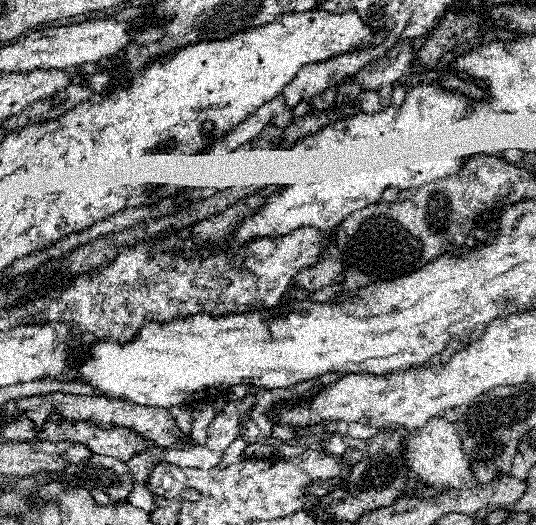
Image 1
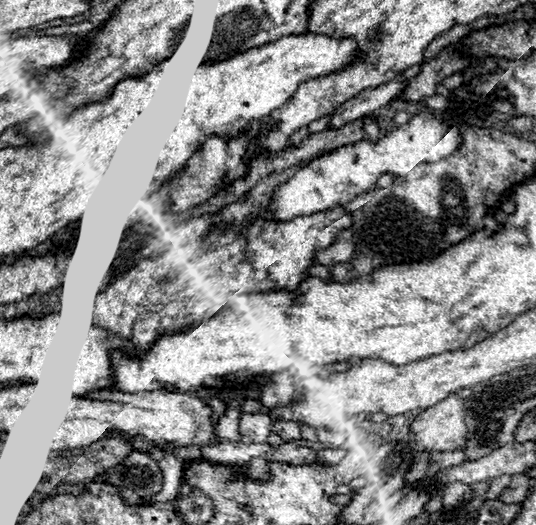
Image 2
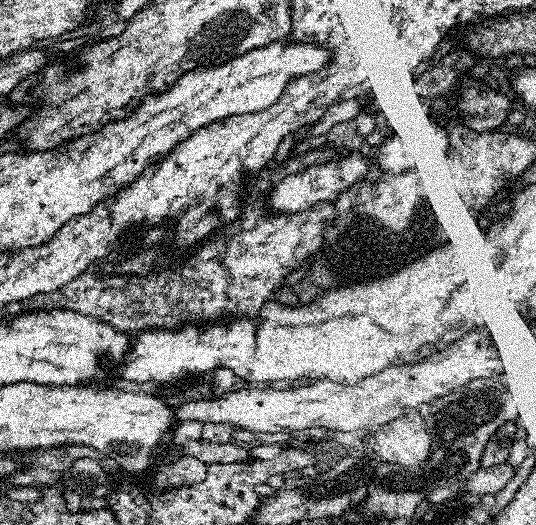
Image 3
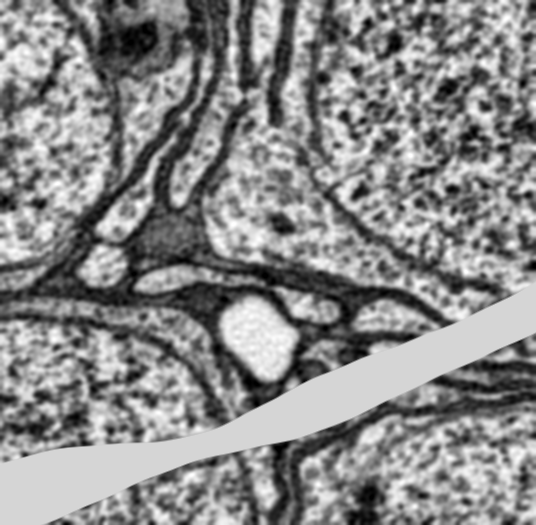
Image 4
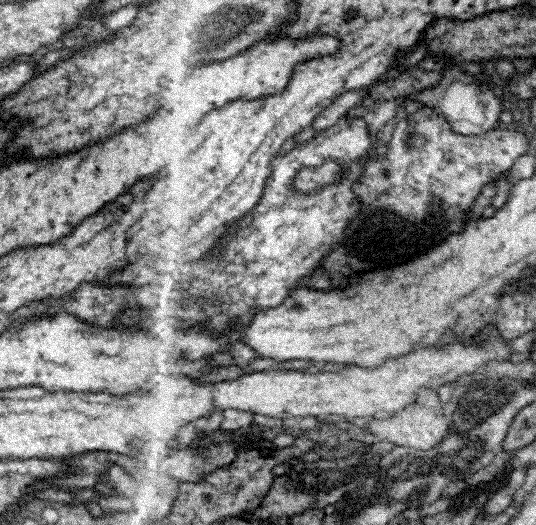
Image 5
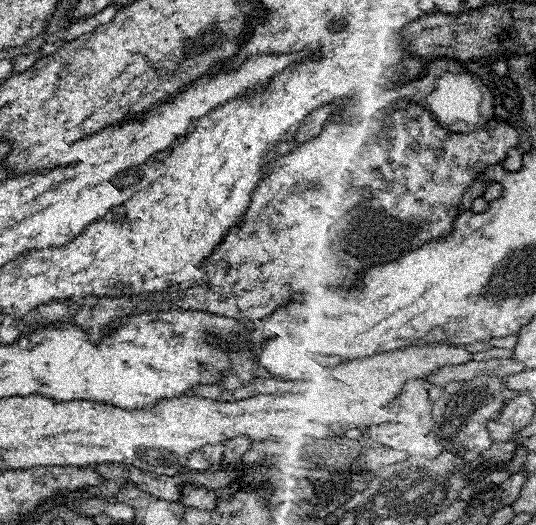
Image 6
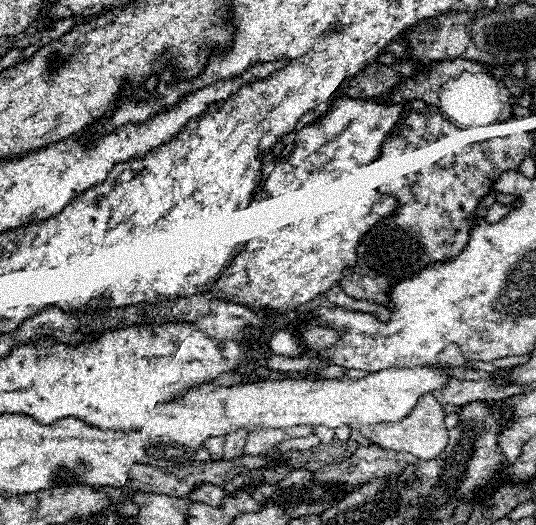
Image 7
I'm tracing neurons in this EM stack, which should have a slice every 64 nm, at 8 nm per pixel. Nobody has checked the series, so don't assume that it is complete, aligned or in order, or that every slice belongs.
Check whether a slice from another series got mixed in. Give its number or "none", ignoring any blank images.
4

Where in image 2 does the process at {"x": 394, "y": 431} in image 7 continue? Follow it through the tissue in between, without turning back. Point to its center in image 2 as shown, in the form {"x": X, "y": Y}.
{"x": 442, "y": 428}

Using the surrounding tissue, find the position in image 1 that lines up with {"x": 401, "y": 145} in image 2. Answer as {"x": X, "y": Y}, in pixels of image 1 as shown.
{"x": 401, "y": 126}

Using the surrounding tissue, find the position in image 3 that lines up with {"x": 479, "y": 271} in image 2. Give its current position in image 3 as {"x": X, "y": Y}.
{"x": 435, "y": 282}

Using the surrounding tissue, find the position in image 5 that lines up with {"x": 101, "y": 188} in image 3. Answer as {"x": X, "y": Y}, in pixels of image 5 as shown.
{"x": 117, "y": 189}

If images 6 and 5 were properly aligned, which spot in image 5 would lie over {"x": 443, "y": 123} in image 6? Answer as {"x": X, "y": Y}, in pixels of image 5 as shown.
{"x": 451, "y": 129}

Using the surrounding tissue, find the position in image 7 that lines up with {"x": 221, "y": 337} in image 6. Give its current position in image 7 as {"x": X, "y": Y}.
{"x": 225, "y": 323}

